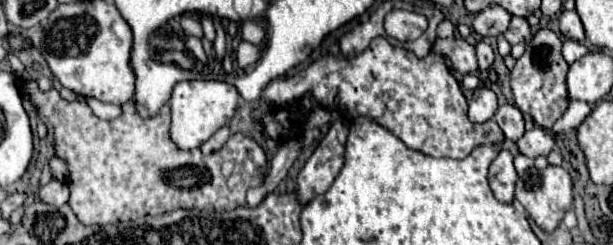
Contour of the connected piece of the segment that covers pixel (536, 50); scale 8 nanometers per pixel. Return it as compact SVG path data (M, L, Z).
M538 30L526 42L526 52L516 60L514 70L510 72L510 86L514 92L516 106L522 114L530 114L538 126L552 130L554 122L562 118L568 108L568 90L566 90L568 64L562 58L562 40L550 30Z

